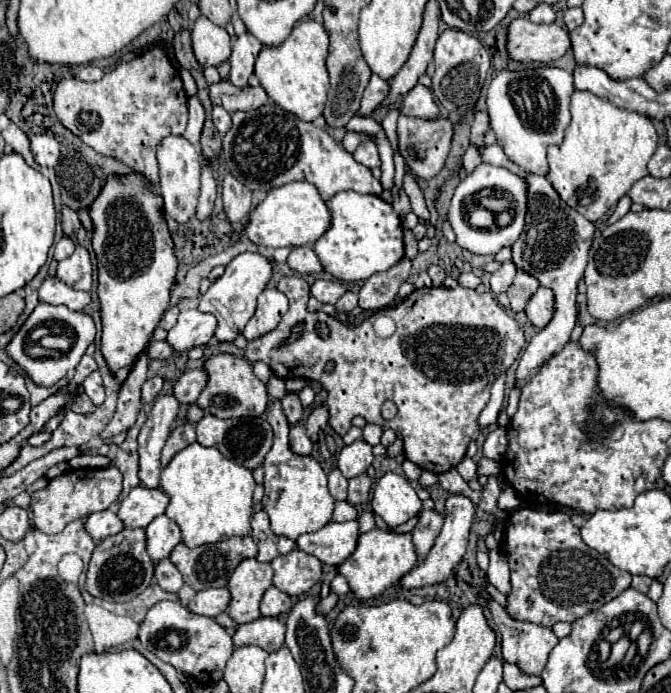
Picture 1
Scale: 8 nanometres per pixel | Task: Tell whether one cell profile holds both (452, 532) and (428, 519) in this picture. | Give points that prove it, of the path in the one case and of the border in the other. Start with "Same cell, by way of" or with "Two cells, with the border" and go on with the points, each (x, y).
Two cells, with the border (417, 564), (422, 563), (433, 548), (443, 528), (443, 512)

